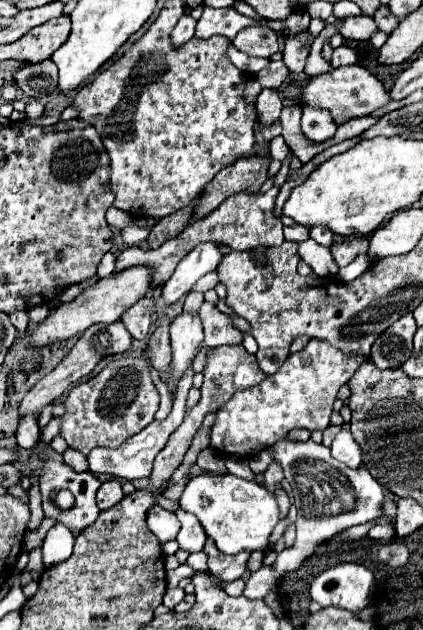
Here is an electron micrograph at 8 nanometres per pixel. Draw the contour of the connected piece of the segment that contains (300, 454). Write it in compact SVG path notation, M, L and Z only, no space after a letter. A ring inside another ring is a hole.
M282 438L272 446L274 460L280 462L284 470L284 478L290 482L294 492L294 504L298 508L296 520L296 542L290 548L284 548L274 562L276 576L282 578L284 574L298 570L300 564L314 554L316 546L332 538L334 534L356 526L374 522L384 514L384 490L382 486L370 476L366 468L348 468L346 464L332 458L330 448L324 444L316 444L312 440L306 442L292 442Z

